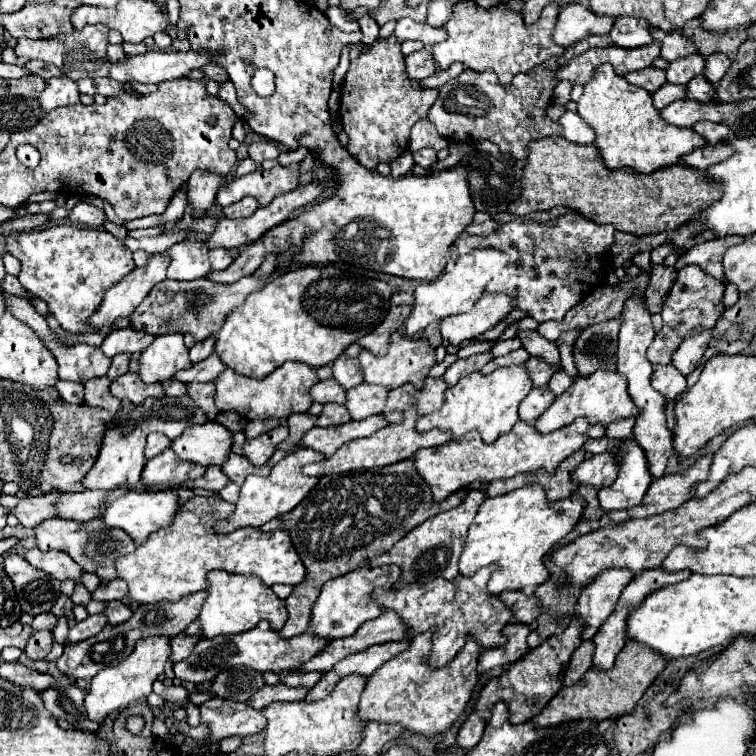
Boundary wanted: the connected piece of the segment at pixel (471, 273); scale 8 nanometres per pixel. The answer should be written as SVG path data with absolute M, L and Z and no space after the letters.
M476 248L466 256L460 256L456 260L456 268L452 272L444 272L438 276L438 280L430 284L420 284L414 292L414 308L408 318L408 328L404 328L406 336L420 334L430 322L442 320L446 316L468 312L484 294L486 284L494 280L504 269L506 264L512 264L516 260L514 254L506 254L498 248Z

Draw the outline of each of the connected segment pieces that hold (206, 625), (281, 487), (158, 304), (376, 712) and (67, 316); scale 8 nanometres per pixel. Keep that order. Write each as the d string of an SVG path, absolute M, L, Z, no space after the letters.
M214 570L208 574L208 600L202 606L198 620L202 622L204 636L228 636L236 632L246 632L254 628L260 620L268 620L274 630L280 630L288 618L284 600L280 600L270 586L262 584L258 576L244 576L244 574L228 574L222 570Z
M300 448L298 452L294 454L288 454L284 460L280 460L270 476L262 478L262 476L248 476L246 482L242 484L242 490L240 490L240 500L236 504L236 510L230 518L226 520L220 520L214 530L220 532L220 534L228 534L228 532L234 532L238 528L244 528L244 526L254 526L254 528L260 528L262 524L266 524L268 520L280 516L280 514L286 514L290 512L292 508L296 508L304 498L306 494L316 486L318 478L316 476L304 476L302 474L302 466L310 464L310 462L320 462L324 460L326 456L322 456L322 452L314 452L312 448Z
M292 248L290 252L282 252L282 256L278 256L278 266L276 270L266 276L266 278L254 278L254 276L244 276L242 280L234 282L234 284L214 284L206 278L198 278L194 282L174 282L174 280L162 280L158 282L158 286L144 298L144 302L132 312L132 328L136 330L144 330L150 334L174 334L174 332L190 332L196 342L206 340L208 336L216 334L226 316L230 312L234 312L234 308L242 306L246 296L254 290L260 290L260 286L268 284L270 280L282 276L290 266L292 266L292 256L298 254L298 248Z
M430 632L418 634L406 652L386 662L378 672L368 678L360 698L360 716L364 722L398 722L408 732L436 736L452 726L452 722L466 710L472 690L478 682L478 656L480 646L476 640L466 638L466 646L446 668L430 668Z
M52 226L44 230L18 232L6 238L6 250L22 262L22 270L18 274L20 284L28 292L40 296L58 320L60 328L74 336L90 334L86 332L90 312L102 304L102 296L108 288L134 270L132 252L122 240L102 228Z

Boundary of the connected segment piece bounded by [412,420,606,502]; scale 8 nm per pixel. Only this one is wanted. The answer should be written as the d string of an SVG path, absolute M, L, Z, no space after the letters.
M518 420L506 436L498 438L492 444L484 444L478 432L466 432L460 440L450 440L442 446L434 448L422 448L412 458L416 462L418 474L428 482L432 488L434 500L446 500L456 490L474 484L474 482L492 482L492 480L504 480L512 478L516 474L530 474L540 468L546 468L550 474L554 468L566 460L570 454L580 450L586 440L590 438L602 438L606 432L604 424L590 424L588 420L574 420L570 426L554 430L550 434L540 434L534 424Z

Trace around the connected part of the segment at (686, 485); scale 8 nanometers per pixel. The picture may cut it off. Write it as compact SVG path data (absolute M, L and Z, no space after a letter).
M706 454L696 460L696 464L688 466L680 474L668 474L662 478L652 480L644 504L630 508L630 518L648 518L654 514L662 514L668 510L676 510L680 504L690 500L694 496L696 484L704 482L708 478L708 468L712 462L712 454Z

